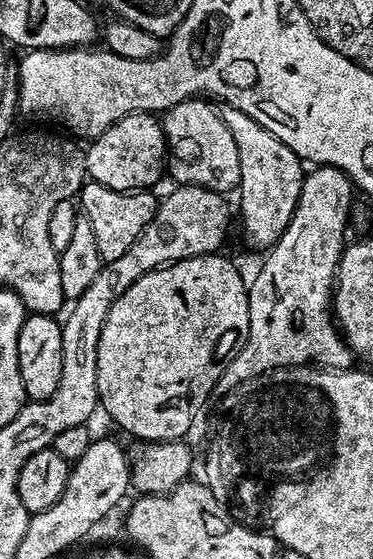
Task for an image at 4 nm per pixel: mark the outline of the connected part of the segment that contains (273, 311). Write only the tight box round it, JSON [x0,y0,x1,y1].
[216,165,354,393]

